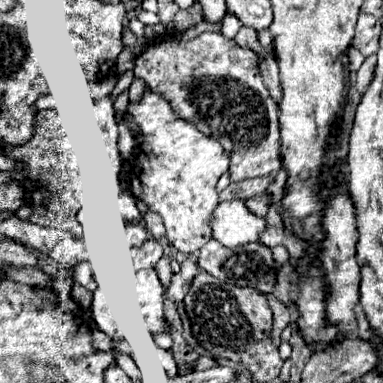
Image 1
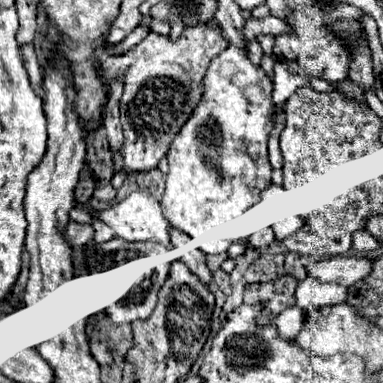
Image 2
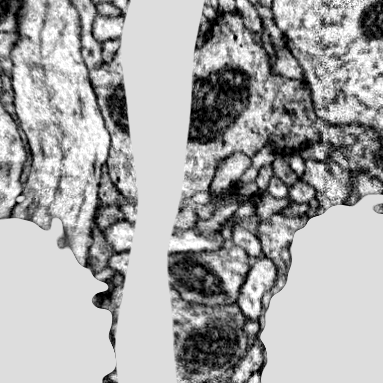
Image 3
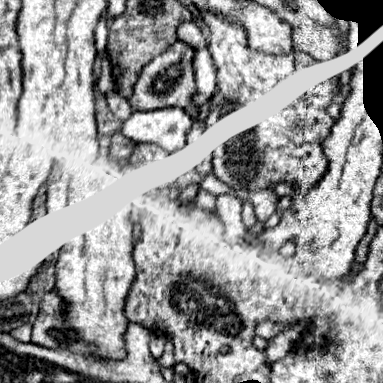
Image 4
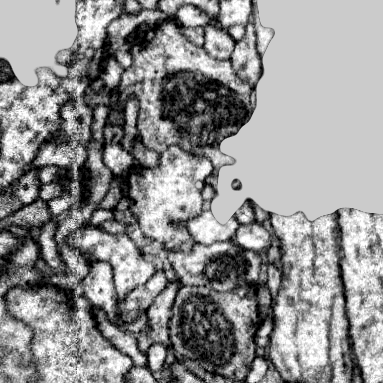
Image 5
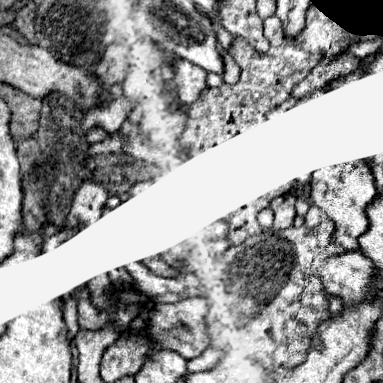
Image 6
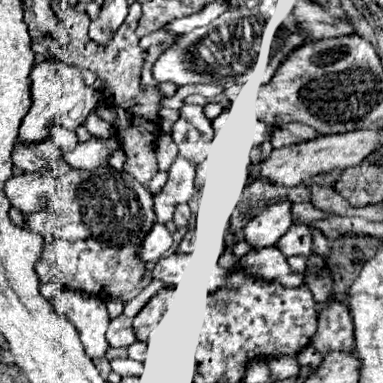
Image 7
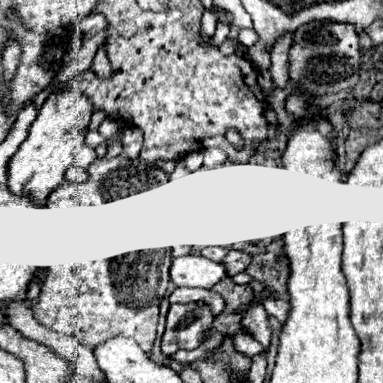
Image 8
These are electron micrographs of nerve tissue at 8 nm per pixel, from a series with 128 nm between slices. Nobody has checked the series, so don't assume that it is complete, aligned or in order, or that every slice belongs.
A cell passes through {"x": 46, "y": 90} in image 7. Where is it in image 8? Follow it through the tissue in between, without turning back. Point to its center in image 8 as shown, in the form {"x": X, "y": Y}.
{"x": 37, "y": 170}

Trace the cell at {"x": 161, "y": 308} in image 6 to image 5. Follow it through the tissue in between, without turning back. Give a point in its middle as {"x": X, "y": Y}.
{"x": 222, "y": 267}

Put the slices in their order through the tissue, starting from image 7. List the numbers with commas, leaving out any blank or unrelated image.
7, 6, 8, 4, 3, 5, 1, 2

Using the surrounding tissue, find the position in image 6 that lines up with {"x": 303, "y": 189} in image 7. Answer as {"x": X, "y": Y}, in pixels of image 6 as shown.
{"x": 86, "y": 129}

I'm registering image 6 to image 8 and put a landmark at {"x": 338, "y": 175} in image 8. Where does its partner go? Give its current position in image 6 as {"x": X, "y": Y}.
{"x": 33, "y": 128}

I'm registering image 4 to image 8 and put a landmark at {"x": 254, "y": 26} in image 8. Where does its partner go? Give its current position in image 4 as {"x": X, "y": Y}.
{"x": 144, "y": 354}

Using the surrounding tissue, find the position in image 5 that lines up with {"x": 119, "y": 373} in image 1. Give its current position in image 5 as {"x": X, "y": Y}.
{"x": 128, "y": 370}

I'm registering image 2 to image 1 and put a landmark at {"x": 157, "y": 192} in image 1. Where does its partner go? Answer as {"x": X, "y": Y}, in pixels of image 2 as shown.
{"x": 237, "y": 188}

